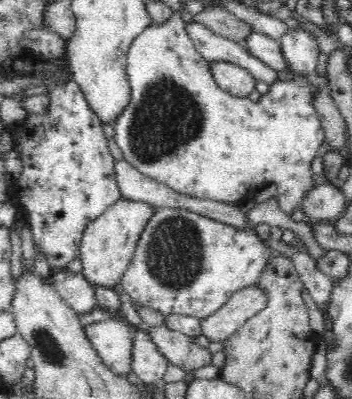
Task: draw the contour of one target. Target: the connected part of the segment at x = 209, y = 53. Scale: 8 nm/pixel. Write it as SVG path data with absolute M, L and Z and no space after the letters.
M197 22L186 23L195 49L210 63L232 63L246 69L256 81L271 85L280 80L278 71L253 56L244 43L224 38Z

